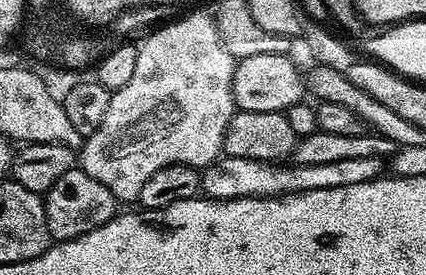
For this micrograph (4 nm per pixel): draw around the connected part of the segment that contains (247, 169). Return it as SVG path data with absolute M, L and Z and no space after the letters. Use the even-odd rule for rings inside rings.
M219 157L201 172L201 194L208 199L276 199L279 195L295 195L312 189L340 189L360 185L383 174L384 163L376 157L347 157L345 161L328 161L328 165L300 165L282 167L281 162L261 163L255 159Z

